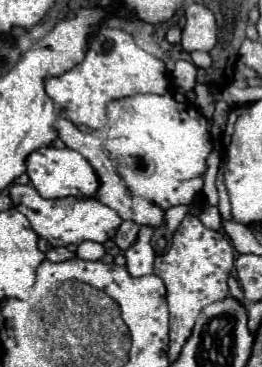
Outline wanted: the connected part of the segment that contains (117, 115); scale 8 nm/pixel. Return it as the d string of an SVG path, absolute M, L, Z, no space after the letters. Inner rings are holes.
M172 93L166 95L134 95L108 103L108 135L104 147L116 161L118 173L122 175L128 189L162 207L164 211L176 205L194 205L204 189L206 159L212 153L212 137L208 129L208 119L204 119L196 105L176 103Z

